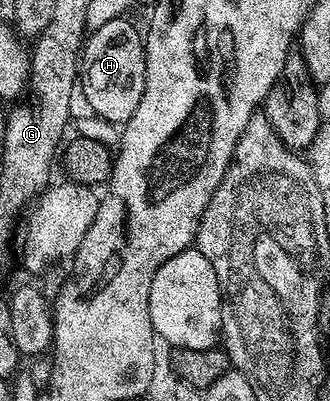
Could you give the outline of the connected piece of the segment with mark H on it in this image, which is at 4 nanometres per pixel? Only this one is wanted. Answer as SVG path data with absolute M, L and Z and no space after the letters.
M128 18L108 20L91 38L83 49L83 89L88 105L103 119L125 124L139 105L146 85L146 51L144 36Z

